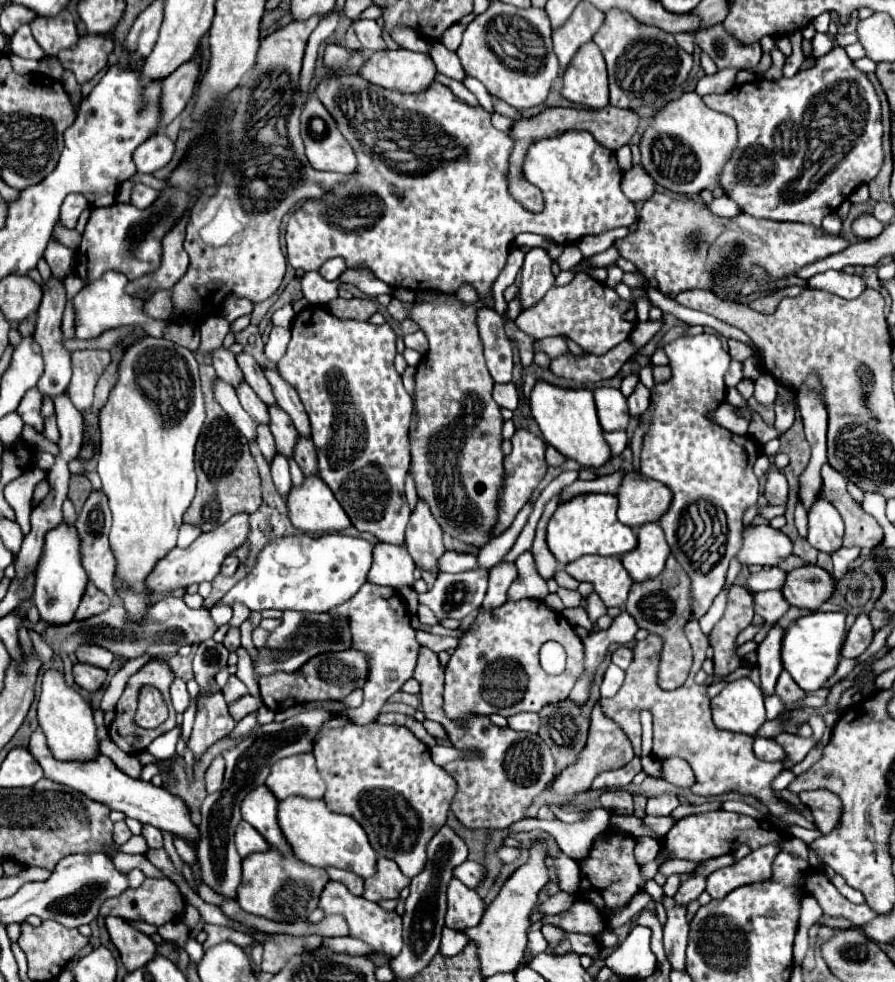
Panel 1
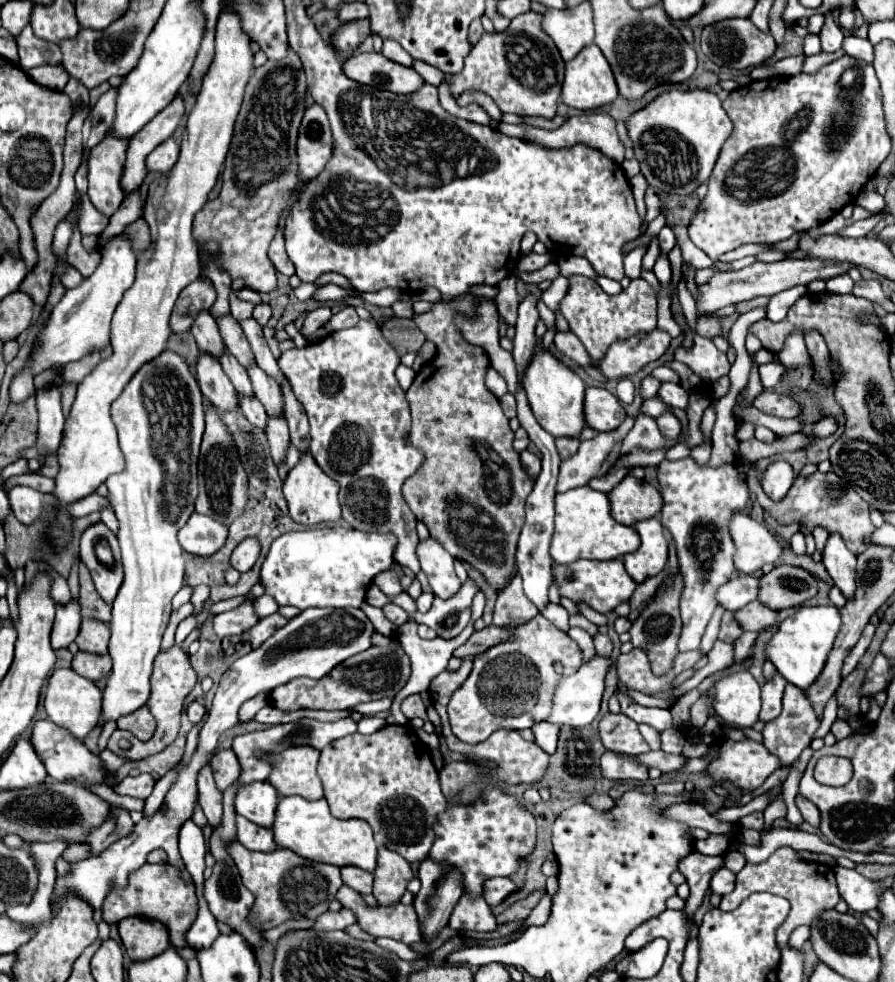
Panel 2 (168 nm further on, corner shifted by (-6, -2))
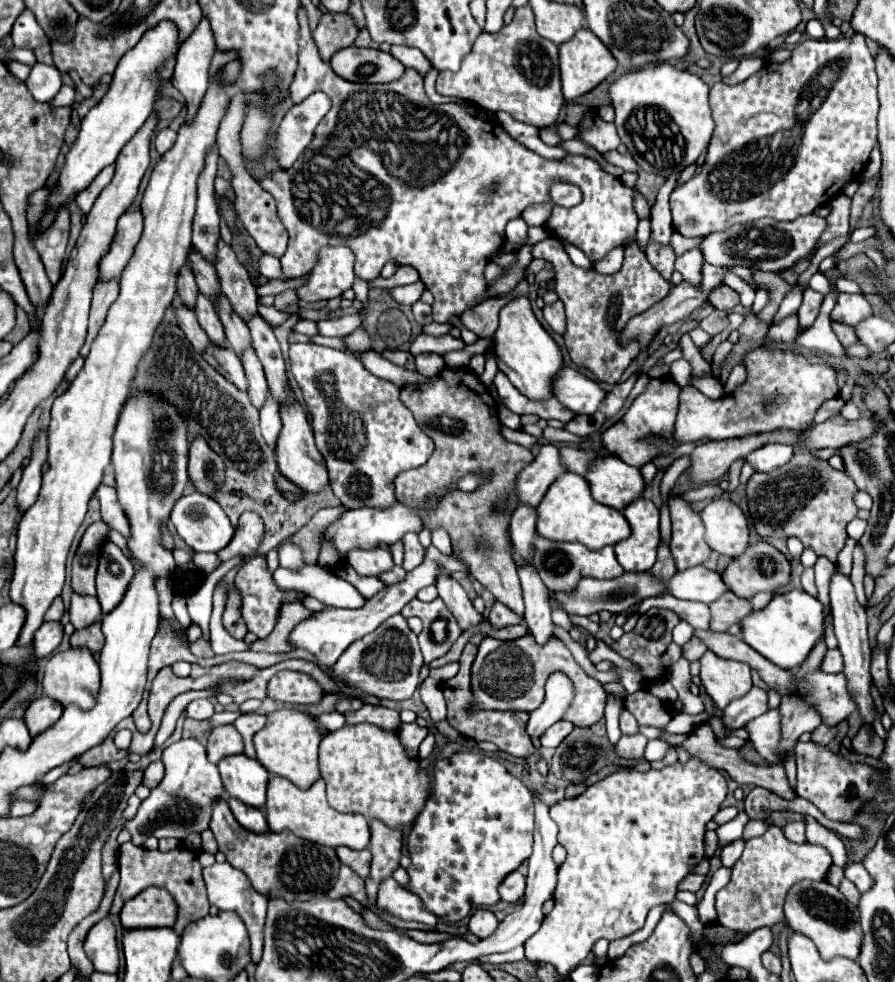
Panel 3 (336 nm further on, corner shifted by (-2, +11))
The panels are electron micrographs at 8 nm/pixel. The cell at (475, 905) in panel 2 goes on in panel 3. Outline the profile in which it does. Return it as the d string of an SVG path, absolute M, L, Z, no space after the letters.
M476 910L468 924L468 930L478 938L490 936L496 928L498 928L498 920L490 910Z

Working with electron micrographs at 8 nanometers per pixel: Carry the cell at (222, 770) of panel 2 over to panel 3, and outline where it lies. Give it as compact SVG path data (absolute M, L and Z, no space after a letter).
M226 724L226 726L218 726L210 732L208 736L208 760L212 764L218 764L224 756L230 754L240 754L244 750L244 742L242 736L236 728L232 728L234 724Z

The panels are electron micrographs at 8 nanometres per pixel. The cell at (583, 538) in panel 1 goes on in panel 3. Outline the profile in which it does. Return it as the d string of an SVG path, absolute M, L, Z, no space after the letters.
M564 472L564 476L558 476L552 482L548 492L544 494L544 500L538 504L536 514L536 532L548 540L580 542L592 550L600 550L604 546L614 546L630 536L630 524L626 522L626 518L618 510L592 500L588 482L572 472Z

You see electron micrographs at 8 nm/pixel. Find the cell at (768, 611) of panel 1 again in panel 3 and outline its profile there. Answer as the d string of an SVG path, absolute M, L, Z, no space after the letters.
M724 592L716 602L710 604L710 628L714 632L726 632L732 624L738 624L744 616L752 612L750 600L738 598L732 592Z

